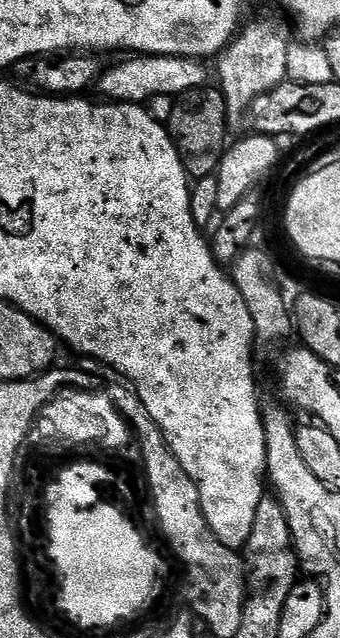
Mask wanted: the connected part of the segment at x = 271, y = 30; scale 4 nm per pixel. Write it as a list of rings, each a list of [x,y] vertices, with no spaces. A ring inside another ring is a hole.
[[[276,17],[254,18],[249,25],[247,22],[247,24],[241,28],[240,32],[237,33],[228,46],[225,47],[224,52],[219,54],[218,60],[215,62],[215,64],[217,63],[216,73],[220,76],[218,88],[222,91],[222,95],[226,99],[229,126],[236,127],[236,125],[240,124],[243,126],[248,116],[248,110],[251,109],[254,101],[262,95],[274,91],[274,87],[278,87],[283,81],[288,80],[286,55],[288,54],[288,46],[290,44],[290,38],[288,38],[290,25],[287,20],[284,21],[279,21]]]

